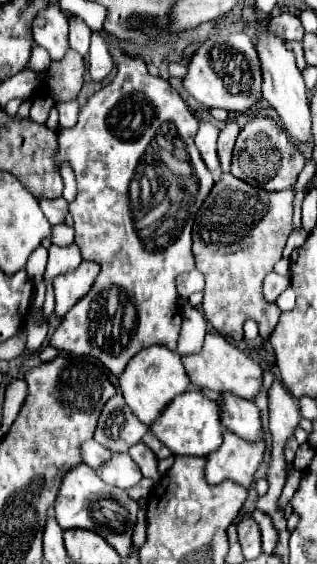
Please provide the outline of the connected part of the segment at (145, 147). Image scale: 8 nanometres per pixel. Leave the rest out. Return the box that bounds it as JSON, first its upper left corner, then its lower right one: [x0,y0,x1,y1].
[50,45,214,375]

